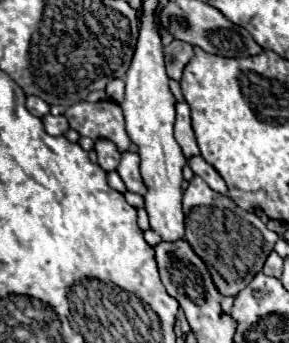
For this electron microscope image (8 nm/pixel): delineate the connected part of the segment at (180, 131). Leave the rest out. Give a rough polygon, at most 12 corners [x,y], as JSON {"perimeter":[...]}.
{"perimeter":[[177,104],[175,138],[185,158],[199,156],[189,106]]}

